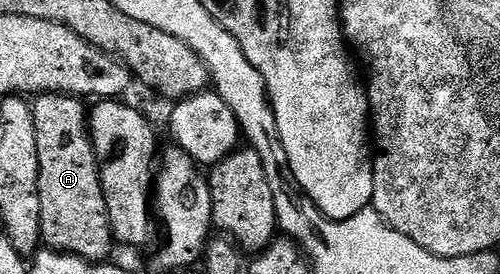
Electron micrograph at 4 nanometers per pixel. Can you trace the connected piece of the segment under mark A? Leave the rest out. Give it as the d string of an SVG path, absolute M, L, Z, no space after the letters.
M41 94L32 101L39 146L40 239L46 240L50 249L89 258L97 248L93 219L105 204L106 189L89 136L87 108L81 104L72 94Z

